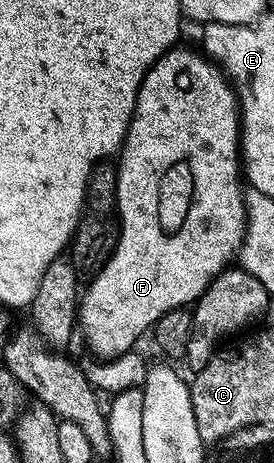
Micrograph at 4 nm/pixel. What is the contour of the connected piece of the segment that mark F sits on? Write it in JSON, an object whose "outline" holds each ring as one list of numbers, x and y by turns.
{"outline":[[175,46,169,48,167,52,156,61,151,68,144,74,142,79,142,85,138,91,138,97,136,98,136,106,134,107,134,113,130,119,130,125,126,131,126,138,122,142,120,149,120,155,116,160,117,174,118,174,118,194,117,194,117,207,116,216,122,219,122,228,120,224,120,231,116,236,116,243,114,245,114,253,110,256,110,260,100,270,100,274,92,281,89,281,88,287,90,288,81,293,80,303,78,306,78,316,80,319,80,332,86,335,86,344,91,348,93,355,98,358,113,358,123,356,125,352,131,351,133,343,136,342,136,338,140,338,145,332,151,331,161,319,162,316,168,314,170,311,174,311,177,308,186,308,197,302,201,296,208,290,211,282,220,275,221,272,229,269,231,265,235,263,236,257,242,250,242,239,246,237,246,198,244,195,244,172,240,167,240,109,238,106,238,96,234,92,234,86,226,78,225,72,222,71,219,65,215,64,213,60,207,58,201,51,193,52,190,48,182,48,183,46]]}

